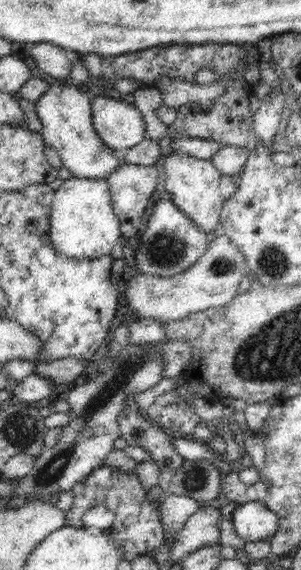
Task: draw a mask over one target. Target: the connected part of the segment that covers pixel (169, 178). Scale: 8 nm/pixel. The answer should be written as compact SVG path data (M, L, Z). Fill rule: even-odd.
M174 151L164 162L164 186L166 196L171 202L185 213L204 233L214 232L221 220L221 211L225 199L219 189L221 173L218 168L206 159L196 159L185 153Z

